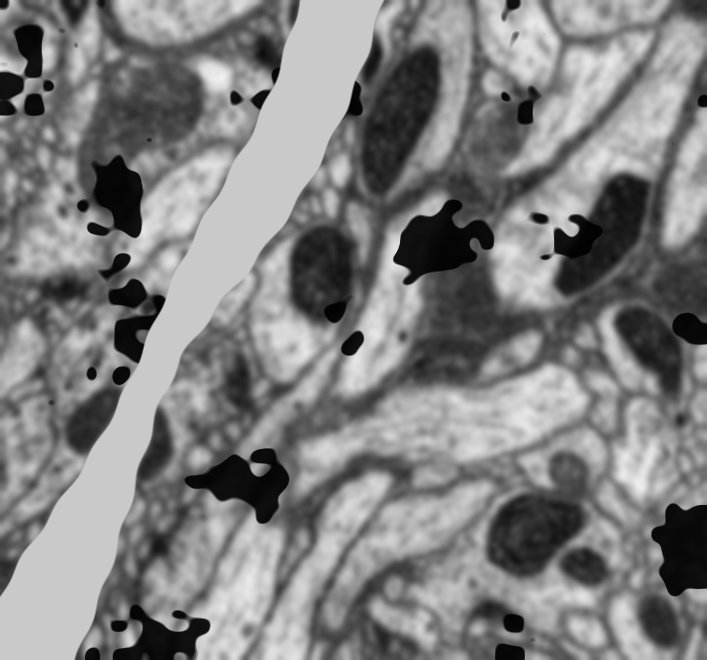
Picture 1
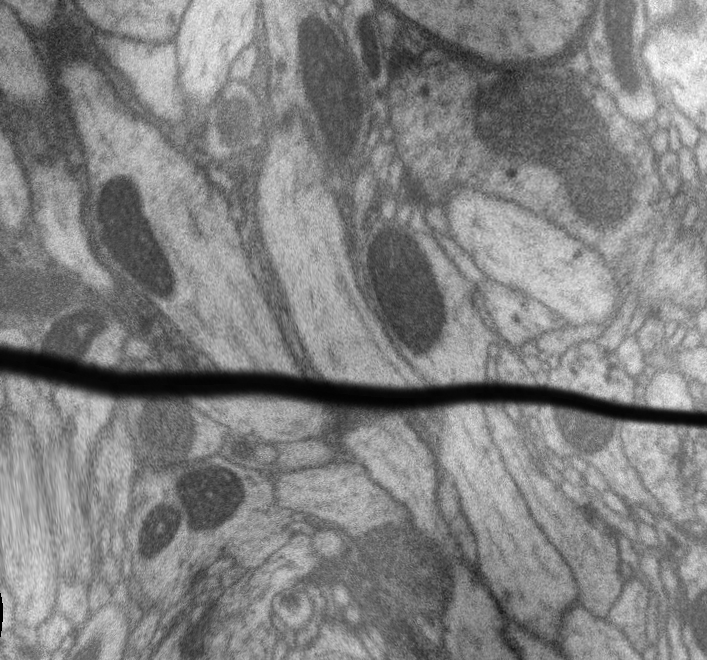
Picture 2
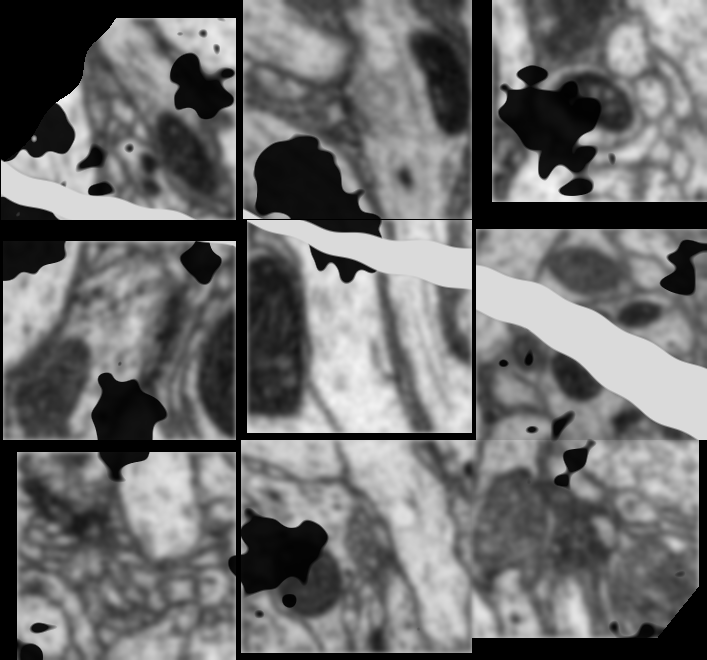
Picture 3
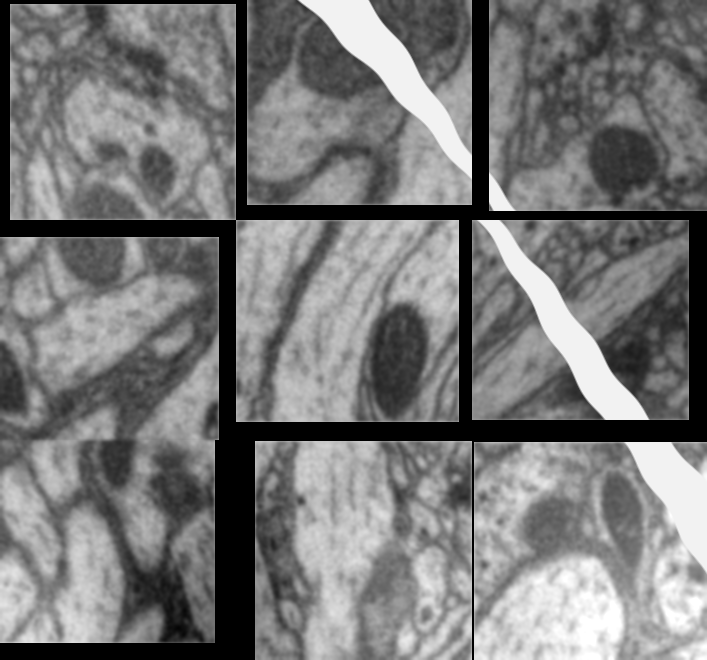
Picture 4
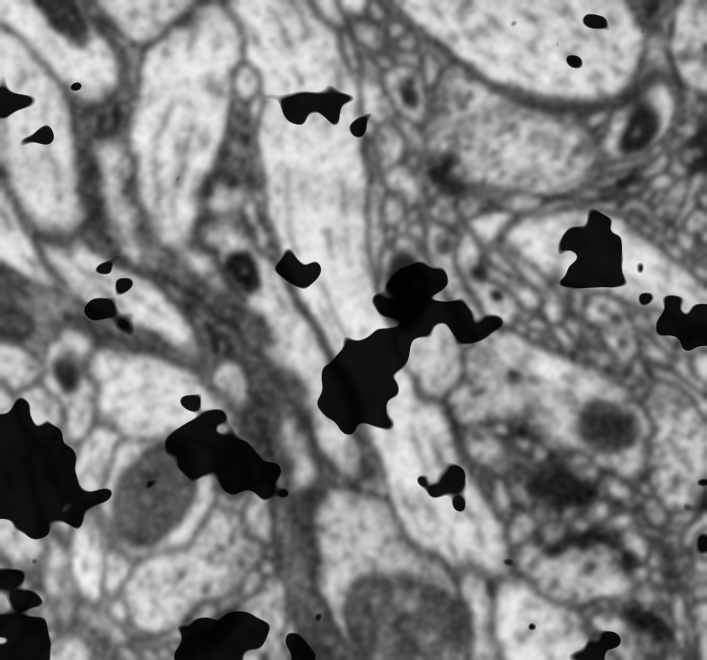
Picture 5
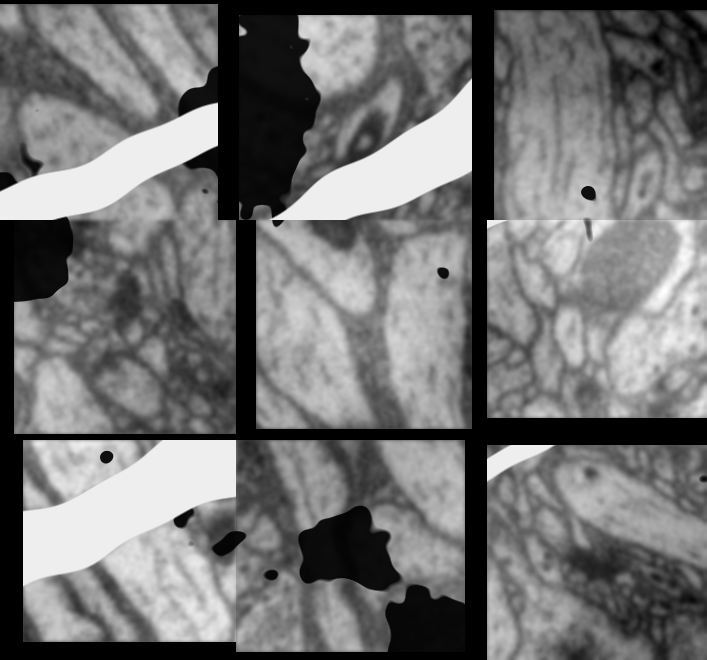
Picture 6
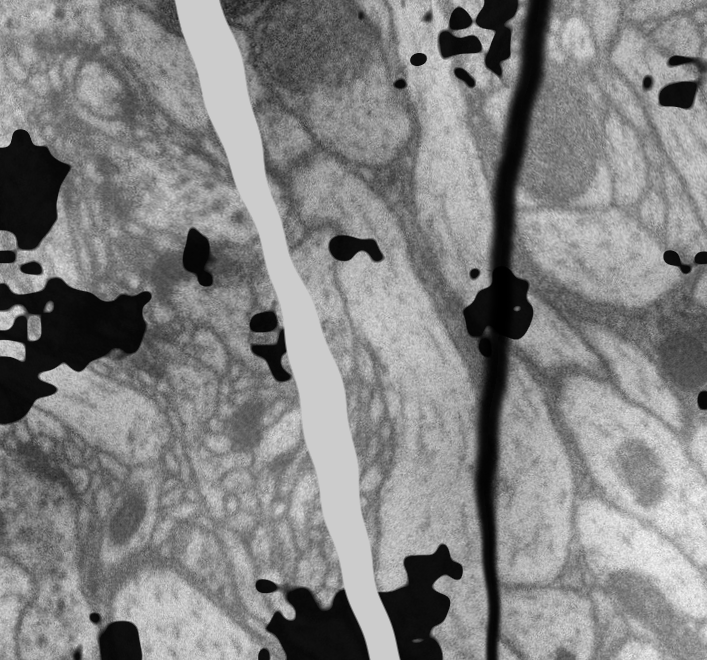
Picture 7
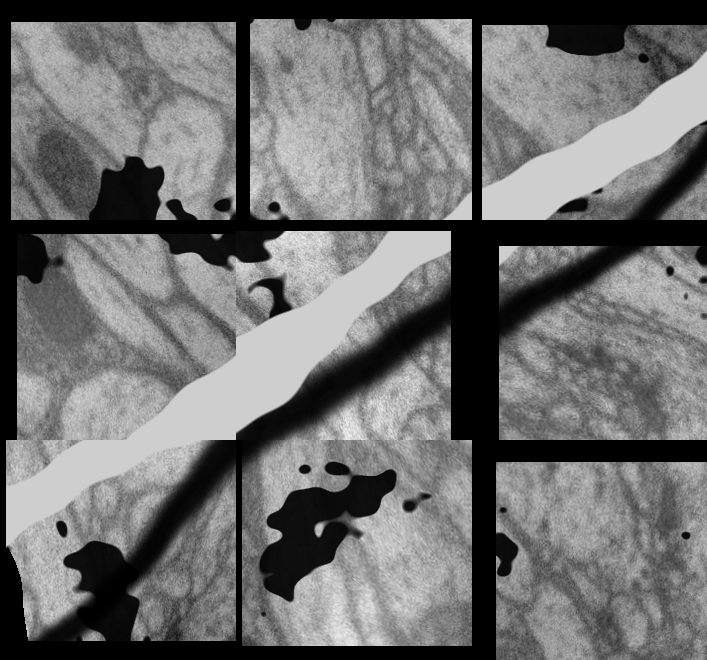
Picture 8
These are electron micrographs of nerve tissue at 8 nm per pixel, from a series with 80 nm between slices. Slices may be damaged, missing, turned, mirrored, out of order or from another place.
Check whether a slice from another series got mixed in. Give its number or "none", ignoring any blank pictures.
none

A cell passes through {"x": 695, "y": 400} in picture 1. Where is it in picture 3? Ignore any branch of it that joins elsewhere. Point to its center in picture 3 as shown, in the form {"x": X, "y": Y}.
{"x": 651, "y": 97}

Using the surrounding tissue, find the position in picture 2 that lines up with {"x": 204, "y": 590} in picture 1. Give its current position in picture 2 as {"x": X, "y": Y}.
{"x": 553, "y": 551}

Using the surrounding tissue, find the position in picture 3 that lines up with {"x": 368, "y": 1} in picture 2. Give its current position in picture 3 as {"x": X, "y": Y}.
{"x": 109, "y": 150}

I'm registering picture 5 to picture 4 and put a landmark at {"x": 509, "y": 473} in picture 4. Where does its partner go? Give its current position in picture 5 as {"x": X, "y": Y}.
{"x": 519, "y": 178}

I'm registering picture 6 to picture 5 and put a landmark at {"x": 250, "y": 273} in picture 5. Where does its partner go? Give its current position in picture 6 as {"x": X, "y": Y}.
{"x": 198, "y": 31}

